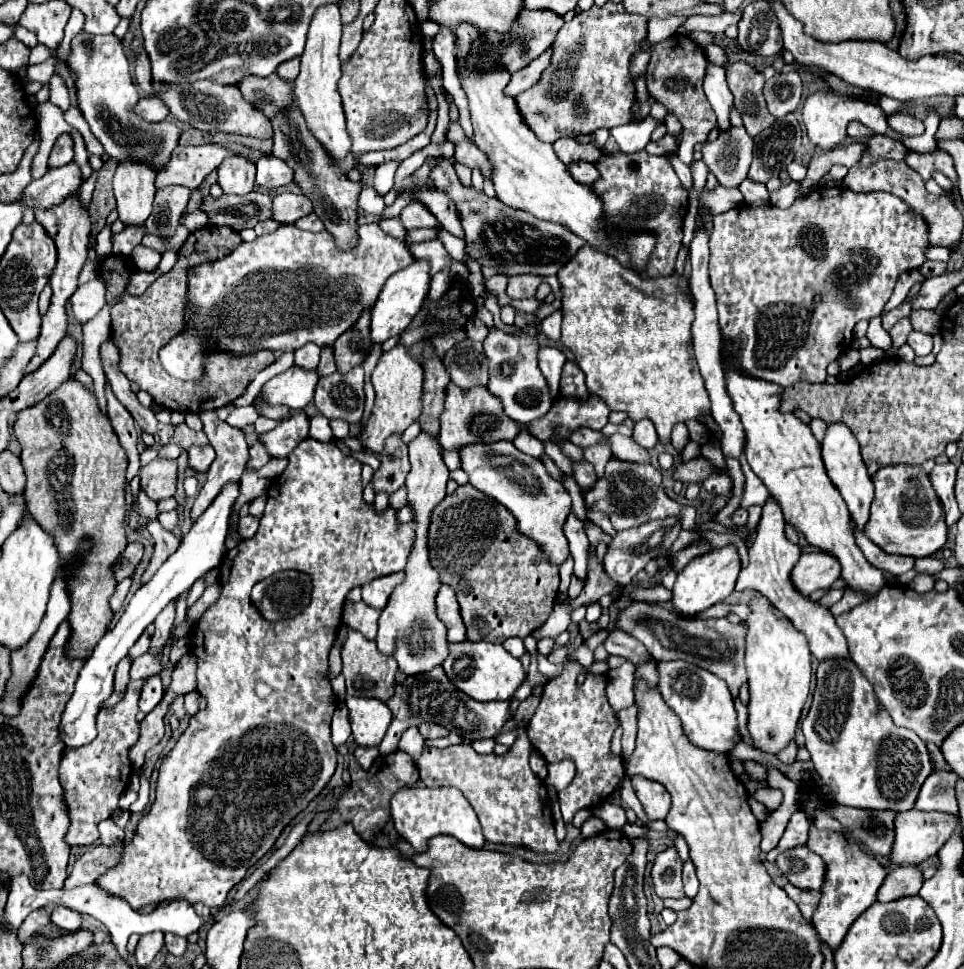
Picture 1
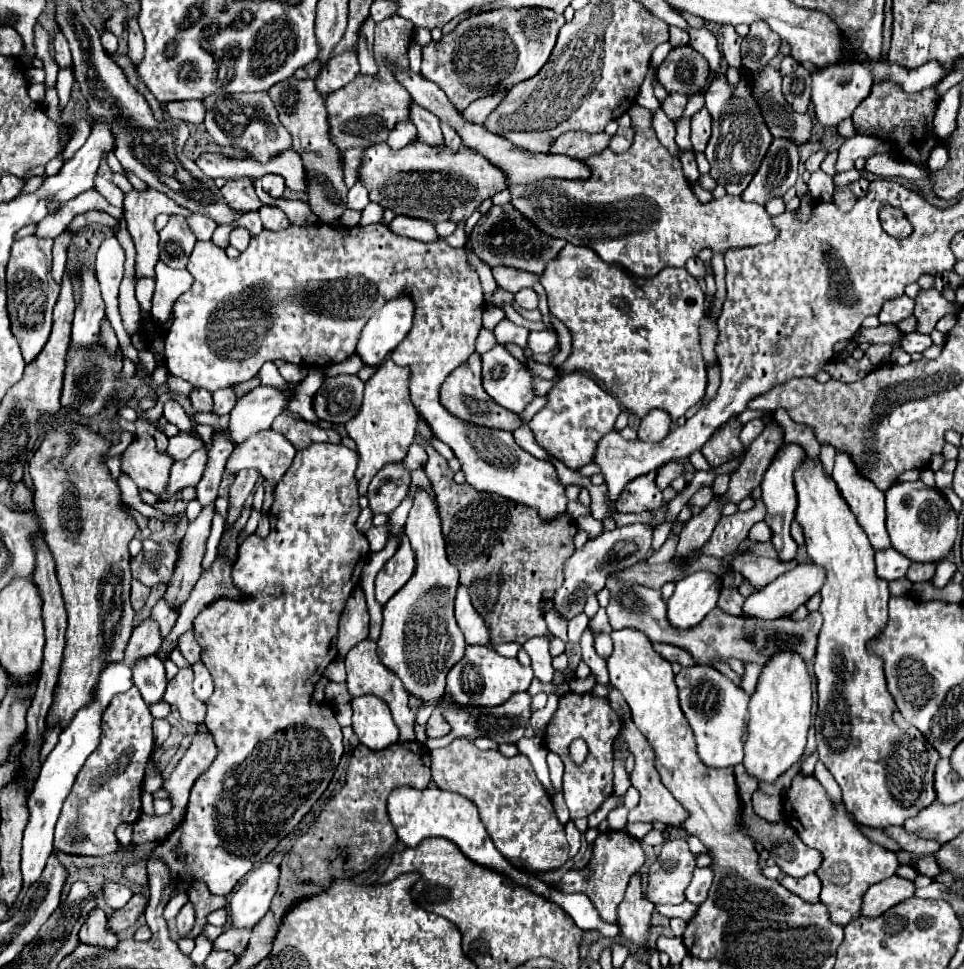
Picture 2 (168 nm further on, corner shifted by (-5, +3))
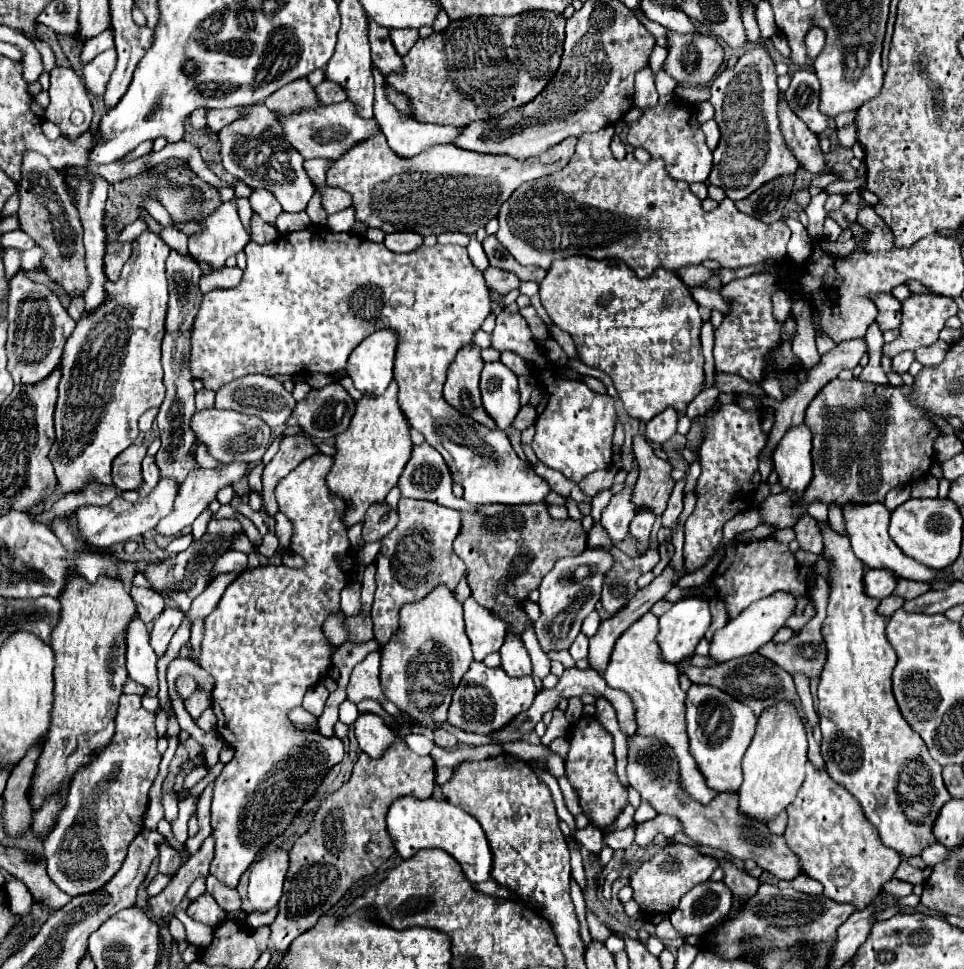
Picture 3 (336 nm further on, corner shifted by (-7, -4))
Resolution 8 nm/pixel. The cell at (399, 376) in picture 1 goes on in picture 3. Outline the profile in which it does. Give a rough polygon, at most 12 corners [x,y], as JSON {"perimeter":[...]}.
{"perimeter":[[394,380],[336,436],[326,486],[346,528],[386,498],[412,452]]}

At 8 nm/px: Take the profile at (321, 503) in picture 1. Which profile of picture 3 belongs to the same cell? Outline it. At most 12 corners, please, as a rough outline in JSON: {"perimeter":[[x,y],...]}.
{"perimeter":[[332,456],[276,486],[304,570],[258,566],[204,626],[212,876],[242,872],[344,756],[286,718],[330,668],[350,546]]}

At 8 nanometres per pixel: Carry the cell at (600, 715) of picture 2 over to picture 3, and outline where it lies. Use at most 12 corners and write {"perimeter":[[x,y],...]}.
{"perimeter":[[590,716],[570,730],[566,778],[596,826],[628,804],[614,738]]}

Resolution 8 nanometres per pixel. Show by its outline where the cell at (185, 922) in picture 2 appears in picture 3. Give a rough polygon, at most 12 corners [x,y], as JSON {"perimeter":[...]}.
{"perimeter":[[212,894],[198,896],[188,916],[216,928],[226,912]]}

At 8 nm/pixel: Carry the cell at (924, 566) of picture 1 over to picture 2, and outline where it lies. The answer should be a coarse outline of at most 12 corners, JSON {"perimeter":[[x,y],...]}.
{"perimeter":[[912,563],[906,577],[912,583],[930,581],[936,563]]}

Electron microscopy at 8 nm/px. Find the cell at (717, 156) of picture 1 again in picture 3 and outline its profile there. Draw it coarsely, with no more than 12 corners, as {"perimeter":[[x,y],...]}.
{"perimeter":[[764,46],[716,76],[710,184],[738,202],[798,162]]}

